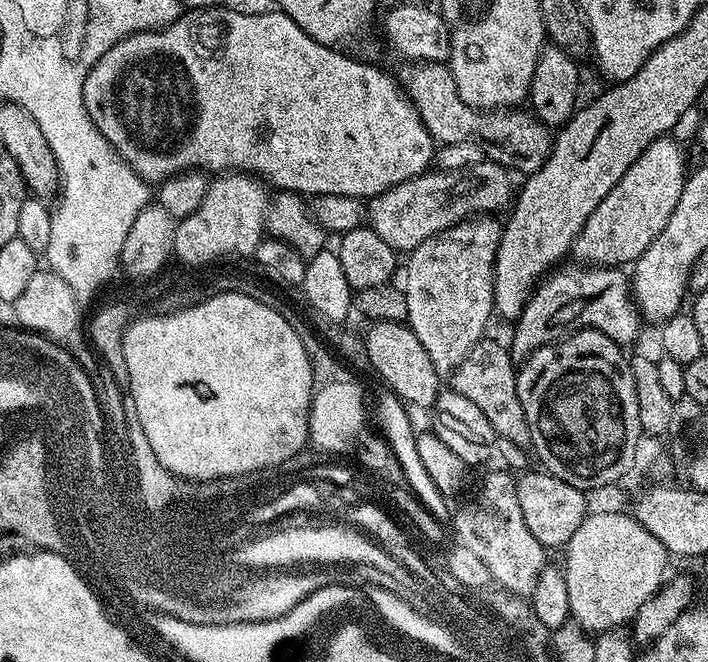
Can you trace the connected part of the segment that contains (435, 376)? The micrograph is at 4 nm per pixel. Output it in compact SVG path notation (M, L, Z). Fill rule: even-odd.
M378 320L367 327L368 332L363 333L367 367L373 368L384 379L383 387L399 396L405 405L431 409L442 391L442 377L434 370L434 362L430 362L430 354L426 354L422 342L418 342L418 334L404 322Z

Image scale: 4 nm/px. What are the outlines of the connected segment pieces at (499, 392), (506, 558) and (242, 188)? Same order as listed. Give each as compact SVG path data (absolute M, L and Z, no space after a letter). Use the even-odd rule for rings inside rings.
M485 338L476 343L466 358L454 369L450 377L451 391L462 394L462 398L470 398L482 414L486 414L490 426L494 426L497 437L509 439L516 446L531 449L530 426L526 422L526 410L522 410L522 402L518 402L518 386L516 374L518 368L512 353L496 340Z
M501 471L490 473L481 482L476 497L466 501L457 512L455 509L450 525L452 524L453 530L456 531L455 539L459 543L470 546L470 550L474 550L474 554L478 554L478 558L482 558L486 570L490 570L493 581L497 585L500 583L506 591L513 592L513 597L528 598L531 597L534 590L538 574L546 566L546 560L544 560L546 549L540 545L538 538L534 538L534 534L530 534L526 520L522 518L522 506L518 506L518 494L516 493L517 477L511 471Z
M237 170L217 175L209 183L202 206L177 223L172 243L175 259L184 264L208 264L223 256L251 257L266 236L264 219L269 199L269 189L249 173Z

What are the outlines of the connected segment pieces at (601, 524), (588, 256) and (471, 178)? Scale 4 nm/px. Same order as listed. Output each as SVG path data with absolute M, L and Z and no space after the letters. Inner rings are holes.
M614 510L595 512L585 516L581 526L574 530L573 537L564 547L566 560L562 563L566 588L569 591L571 617L588 634L609 632L634 620L638 607L659 591L667 575L666 564L670 561L670 554L665 547L637 522L635 515Z
M661 138L650 142L646 150L618 178L614 190L606 194L602 202L586 218L586 226L572 243L571 255L577 256L584 266L628 266L658 238L662 226L670 222L678 198L682 198L682 186L686 179L684 152L673 138Z
M487 158L460 171L429 170L371 197L366 204L366 224L386 246L407 254L426 238L458 222L481 214L503 213L514 200L511 178L509 169Z

